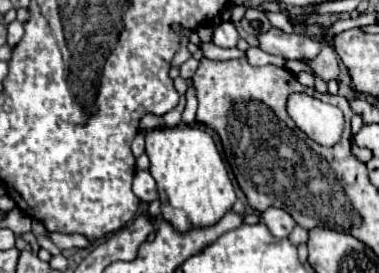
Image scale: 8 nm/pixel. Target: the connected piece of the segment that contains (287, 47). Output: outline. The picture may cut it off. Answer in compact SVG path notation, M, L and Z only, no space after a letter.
M270 29L268 33L260 35L260 49L280 55L286 61L298 59L298 61L310 61L316 59L320 49L323 48L322 41L318 37L304 35L288 35L280 29Z

